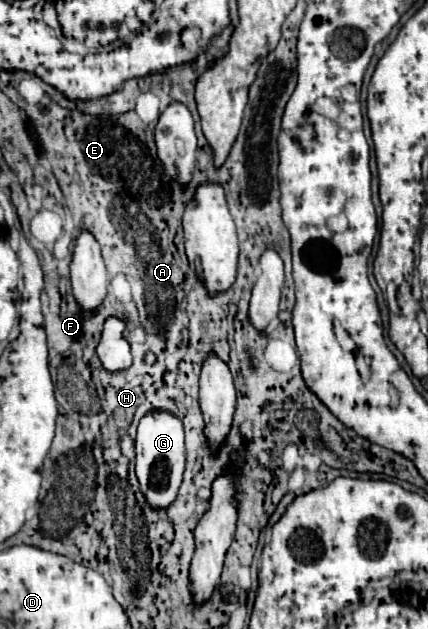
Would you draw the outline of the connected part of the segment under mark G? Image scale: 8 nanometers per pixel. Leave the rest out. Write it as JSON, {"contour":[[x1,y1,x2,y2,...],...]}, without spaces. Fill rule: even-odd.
{"contour":[[152,408,146,416,142,416,136,434,136,476,140,488,154,508,166,508,174,498,182,484,186,464,186,440,184,440,184,424,172,412,162,408]]}

